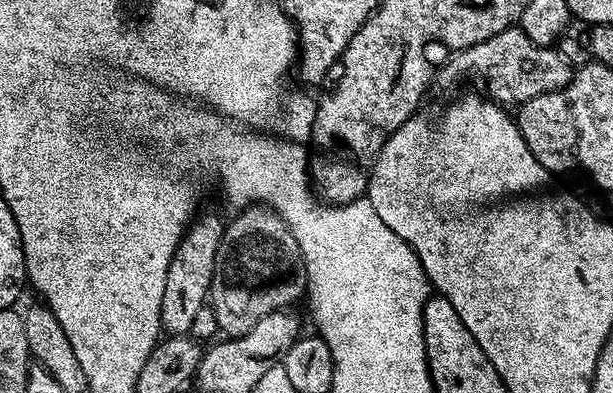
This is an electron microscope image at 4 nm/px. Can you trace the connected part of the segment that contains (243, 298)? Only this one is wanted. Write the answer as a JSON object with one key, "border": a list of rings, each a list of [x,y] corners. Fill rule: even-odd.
{"border":[[[265,205],[244,207],[237,214],[231,223],[229,220],[225,224],[222,232],[208,296],[208,305],[216,313],[219,332],[226,337],[248,333],[248,329],[252,329],[256,321],[268,317],[268,313],[293,308],[294,302],[301,295],[303,298],[308,291],[306,262],[296,237],[292,237],[290,226],[271,207]]]}

